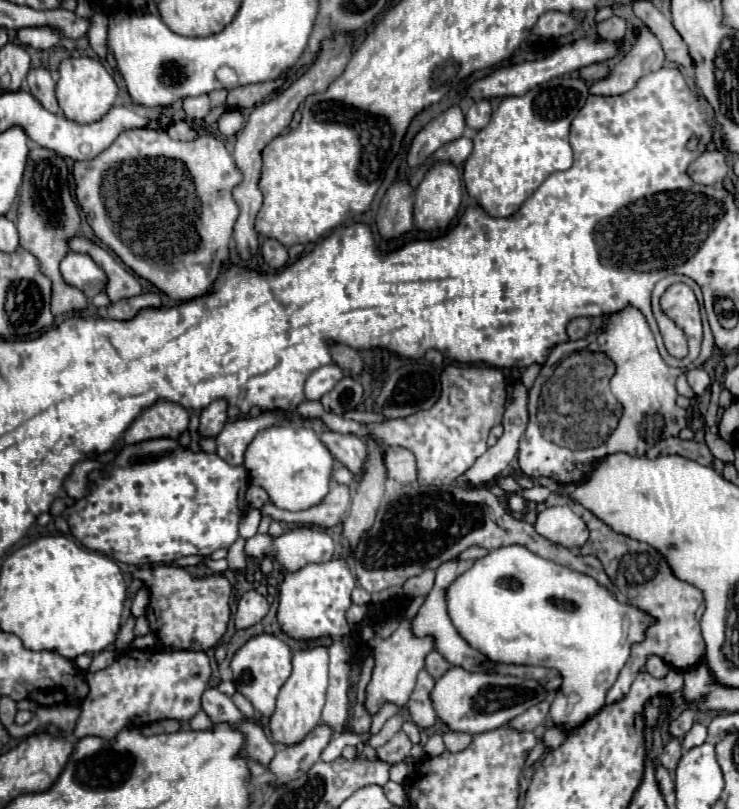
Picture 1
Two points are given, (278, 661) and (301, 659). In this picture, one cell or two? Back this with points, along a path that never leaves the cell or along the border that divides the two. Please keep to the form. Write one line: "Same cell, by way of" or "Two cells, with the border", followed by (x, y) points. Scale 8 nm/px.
Two cells, with the border (267, 719), (274, 713), (279, 691), (292, 673), (291, 651)

